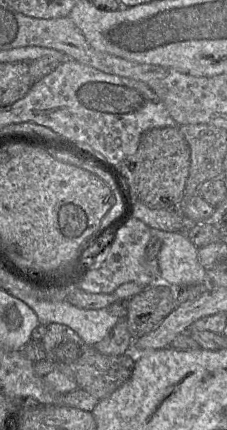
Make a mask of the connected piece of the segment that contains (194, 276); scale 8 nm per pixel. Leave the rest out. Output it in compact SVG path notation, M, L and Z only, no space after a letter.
M151 228L152 237L161 241L156 257L161 277L174 286L209 284L207 271L198 260L198 248L186 233Z

